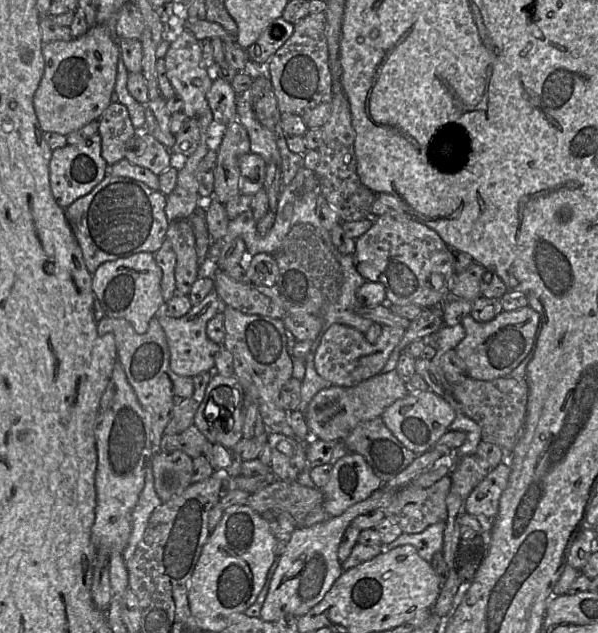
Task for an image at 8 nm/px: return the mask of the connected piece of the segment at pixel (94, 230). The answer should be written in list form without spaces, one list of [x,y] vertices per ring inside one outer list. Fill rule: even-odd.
[[[107,174],[90,193],[64,209],[91,275],[104,262],[139,252],[156,253],[166,239],[170,224],[165,206],[166,196],[160,191],[131,178]]]

